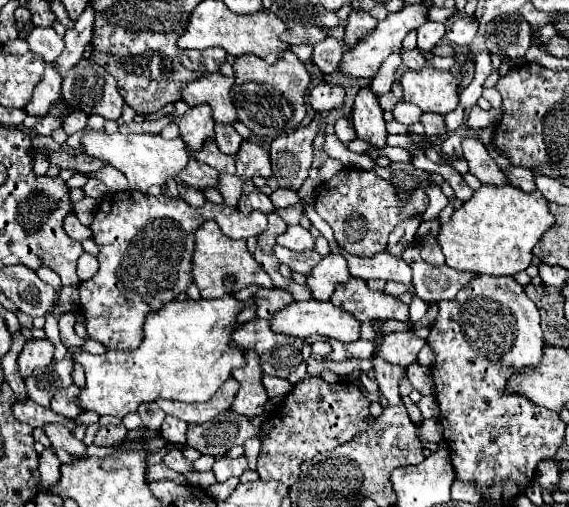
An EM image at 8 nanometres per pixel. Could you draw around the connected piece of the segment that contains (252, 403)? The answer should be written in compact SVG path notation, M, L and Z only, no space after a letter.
M253 350L245 352L245 368L233 370L231 374L237 382L239 382L239 392L235 396L235 402L231 404L233 412L239 412L247 418L253 416L261 416L265 410L265 388L261 384L261 366L259 366L259 358Z

